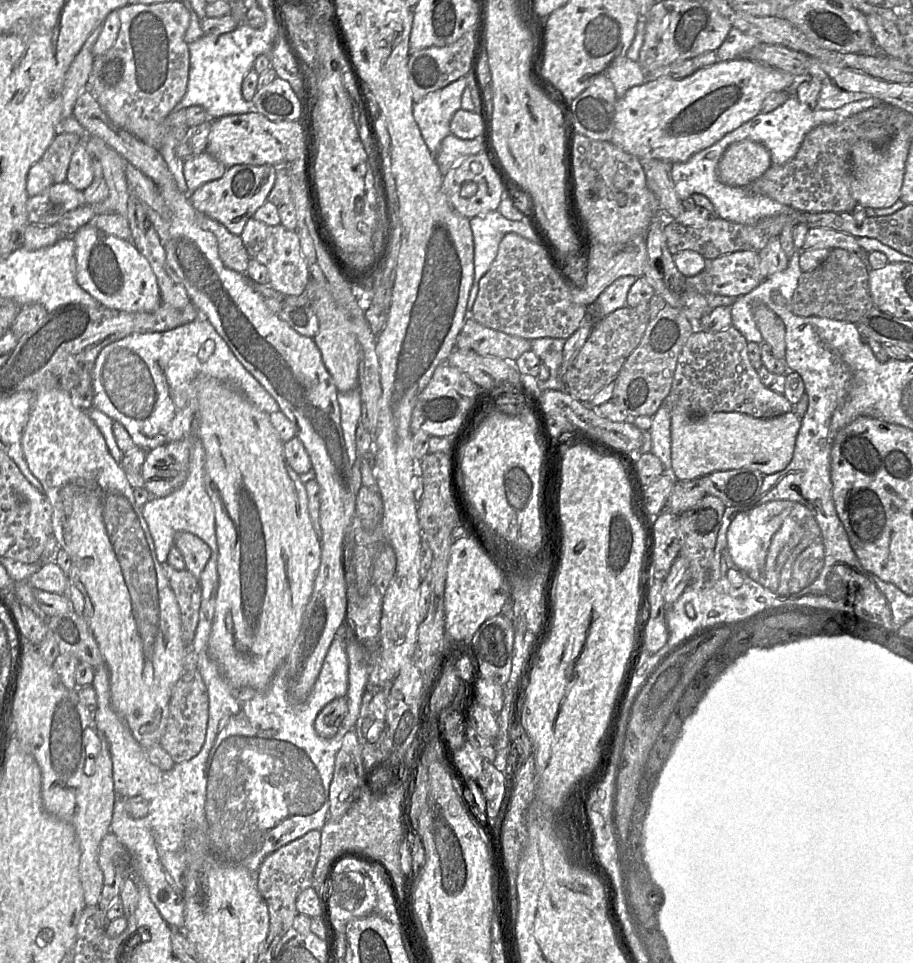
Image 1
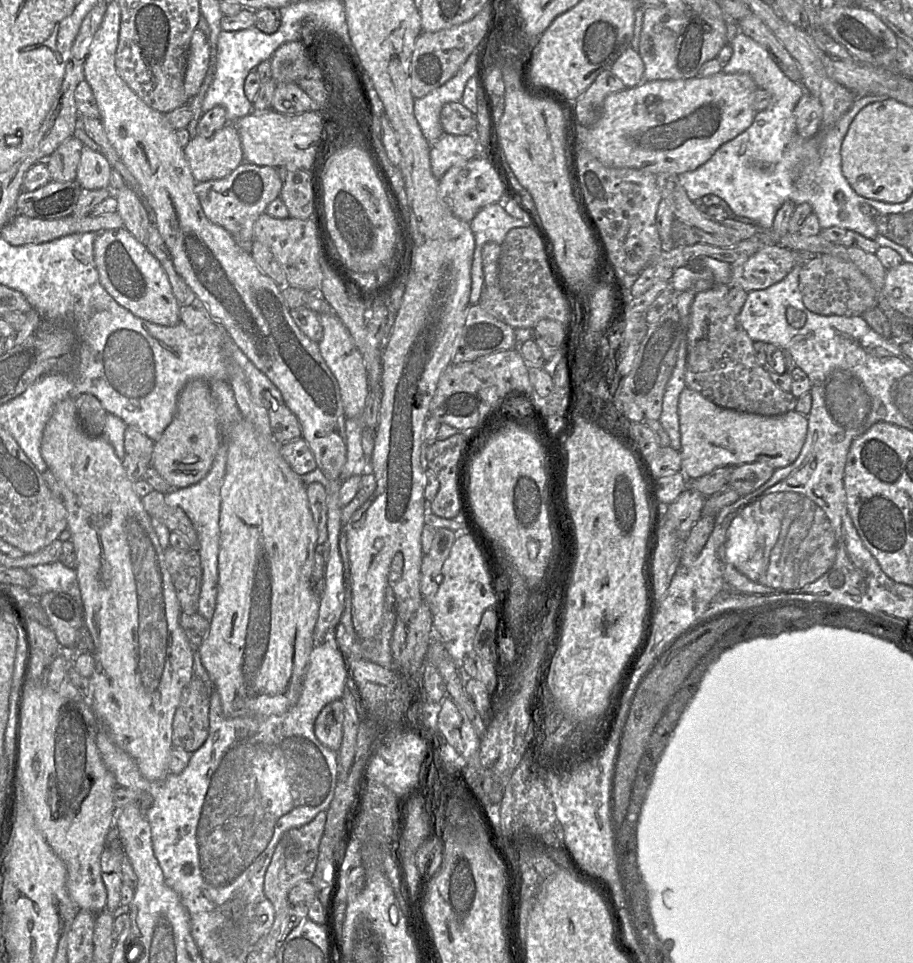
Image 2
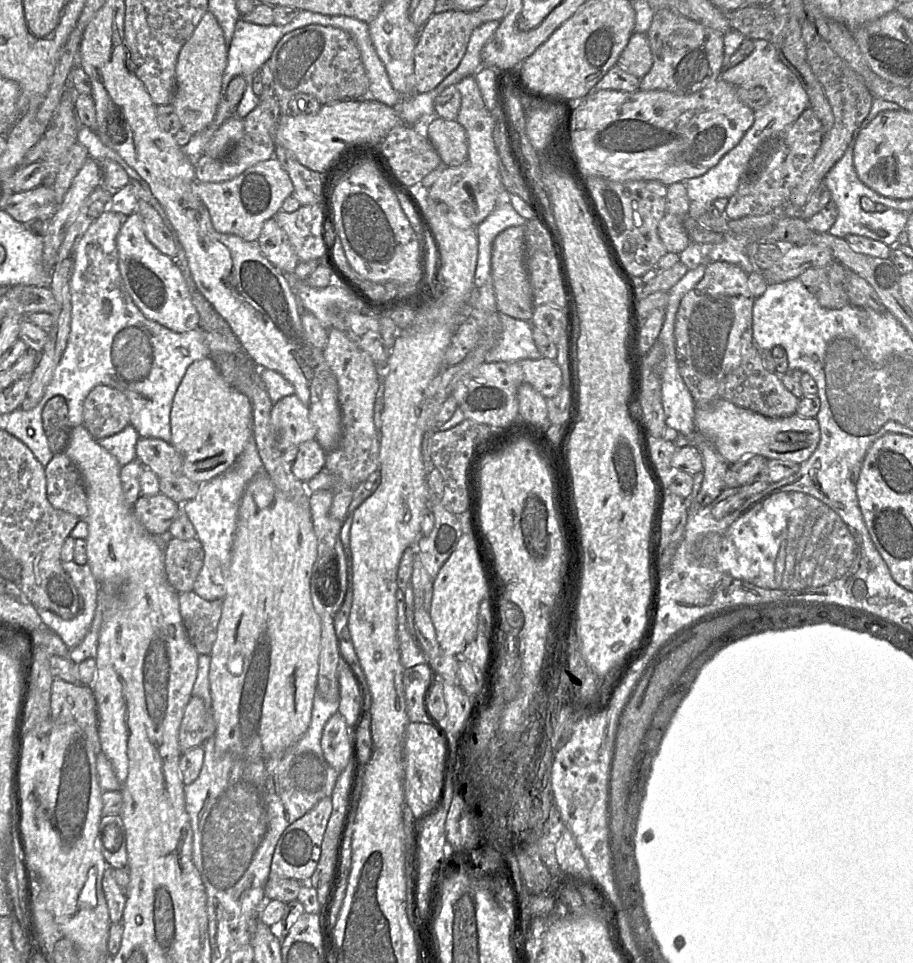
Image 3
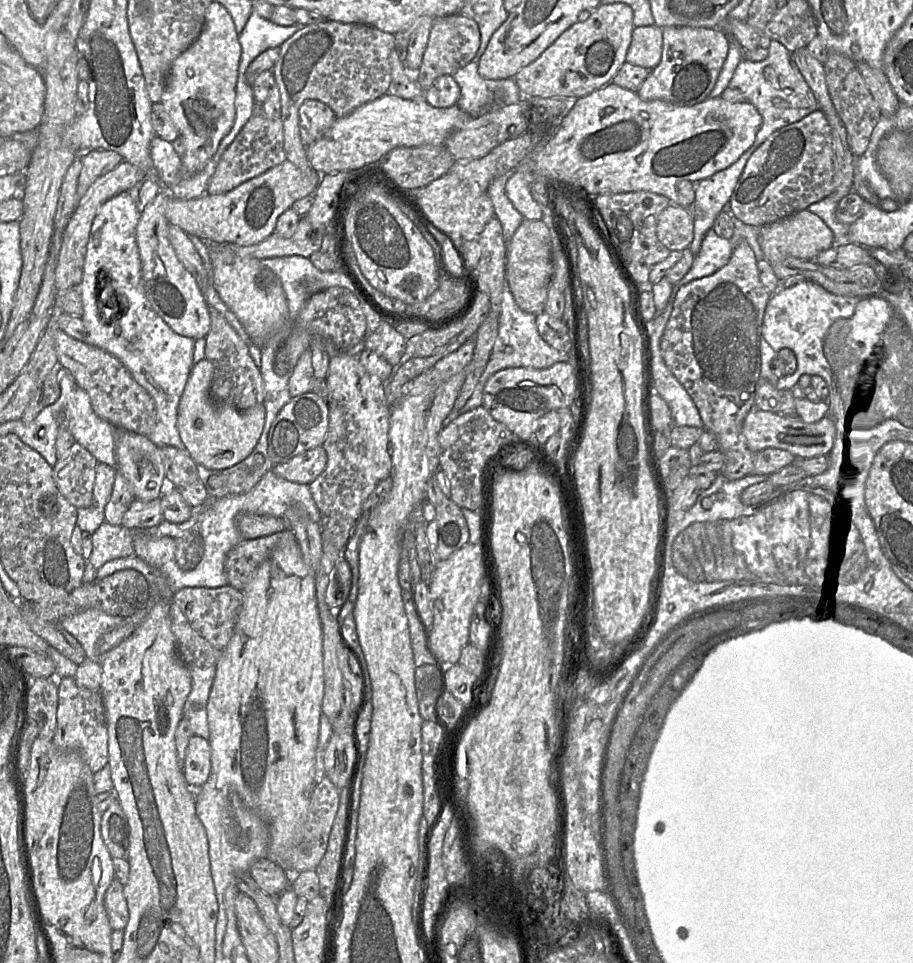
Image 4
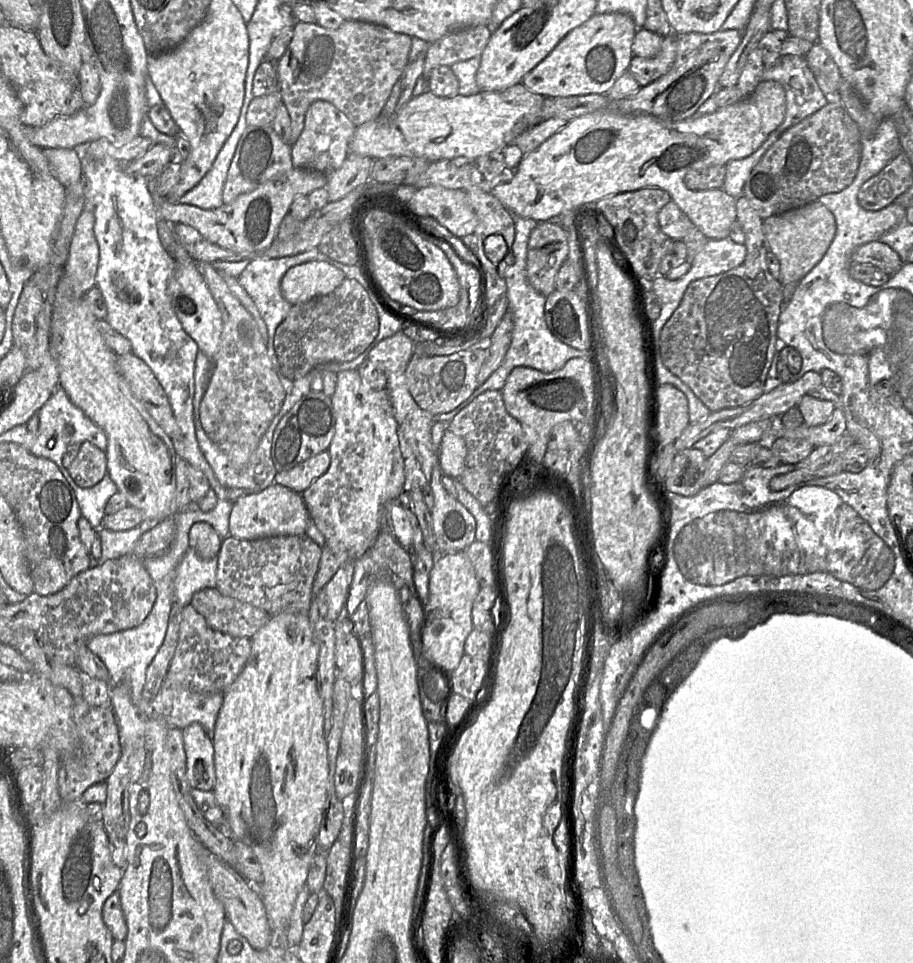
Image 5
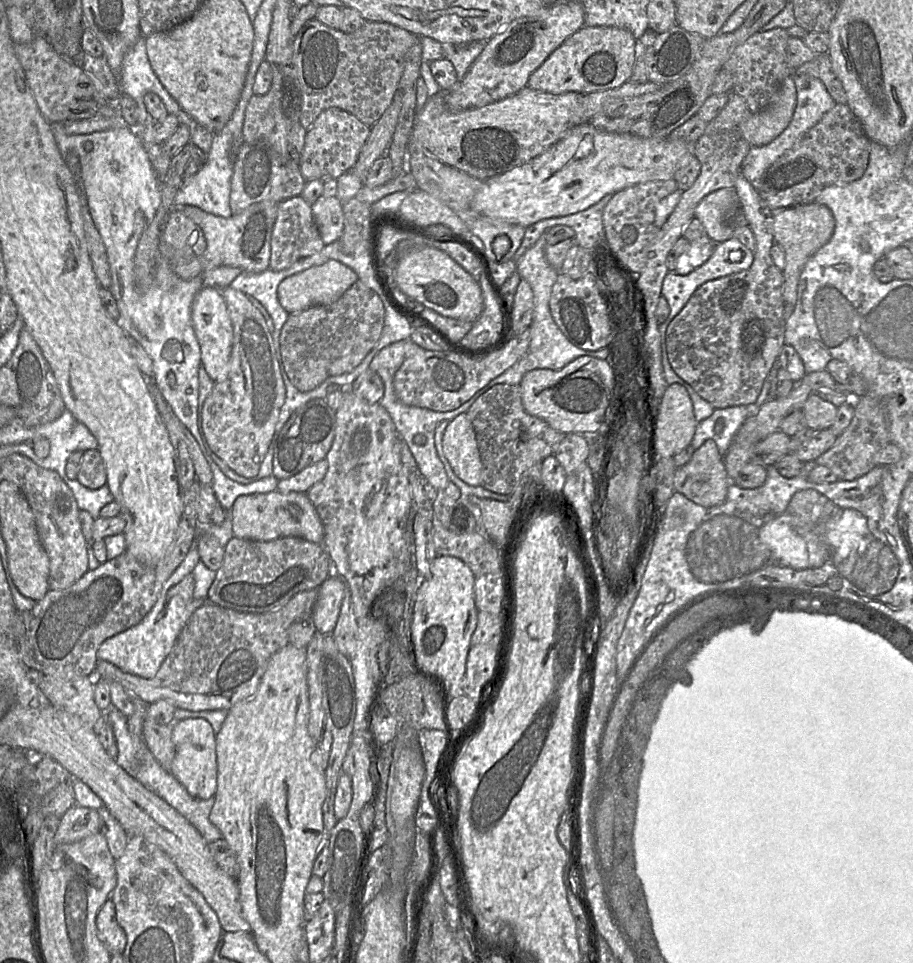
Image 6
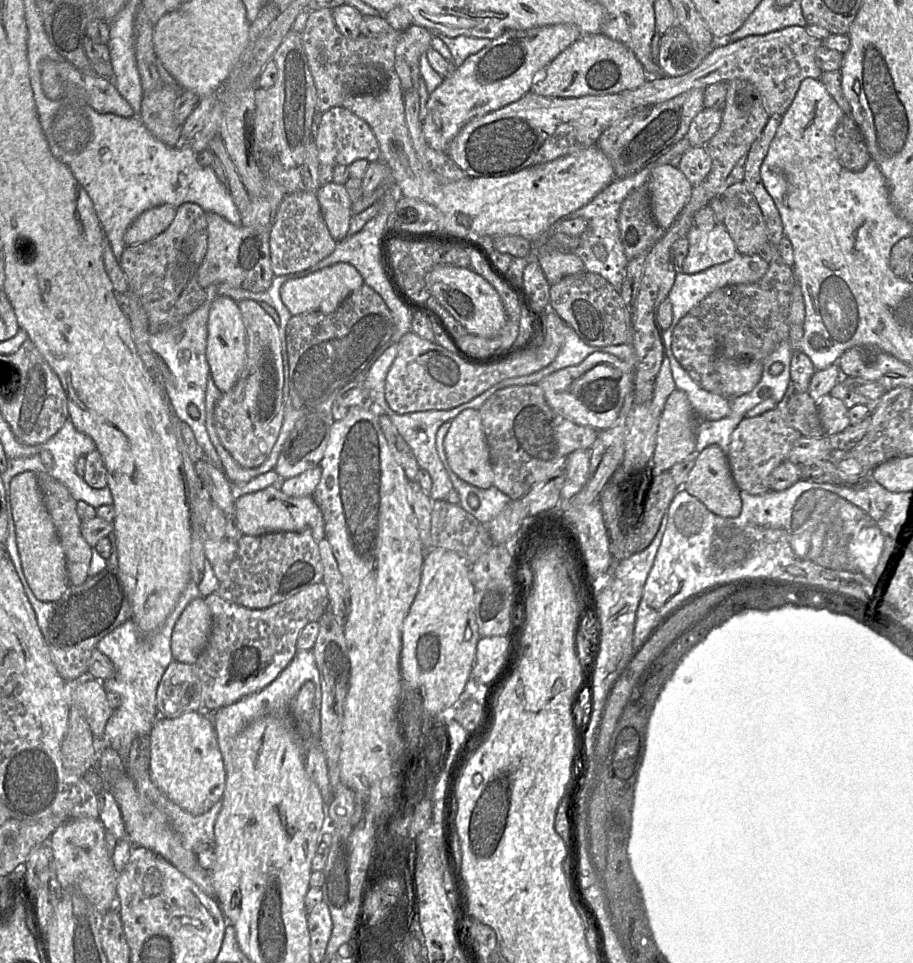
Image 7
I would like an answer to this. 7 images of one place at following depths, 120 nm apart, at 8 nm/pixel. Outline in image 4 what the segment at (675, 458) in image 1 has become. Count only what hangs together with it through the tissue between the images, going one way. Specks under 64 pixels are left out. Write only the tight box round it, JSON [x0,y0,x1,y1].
[743,408,835,458]

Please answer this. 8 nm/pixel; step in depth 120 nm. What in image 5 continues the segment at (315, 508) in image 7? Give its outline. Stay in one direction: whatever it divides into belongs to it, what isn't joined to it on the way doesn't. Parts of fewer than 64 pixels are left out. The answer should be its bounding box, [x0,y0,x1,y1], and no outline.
[229,483,310,540]

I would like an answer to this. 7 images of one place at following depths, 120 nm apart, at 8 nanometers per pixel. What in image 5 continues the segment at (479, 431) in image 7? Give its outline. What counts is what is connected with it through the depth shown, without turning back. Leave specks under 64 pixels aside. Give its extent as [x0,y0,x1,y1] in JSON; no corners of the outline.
[439,429,467,478]

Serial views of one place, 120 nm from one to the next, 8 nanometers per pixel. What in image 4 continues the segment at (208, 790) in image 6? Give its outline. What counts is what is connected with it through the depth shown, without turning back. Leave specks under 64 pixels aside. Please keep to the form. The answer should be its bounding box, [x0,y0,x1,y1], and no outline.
[183,735,211,787]

